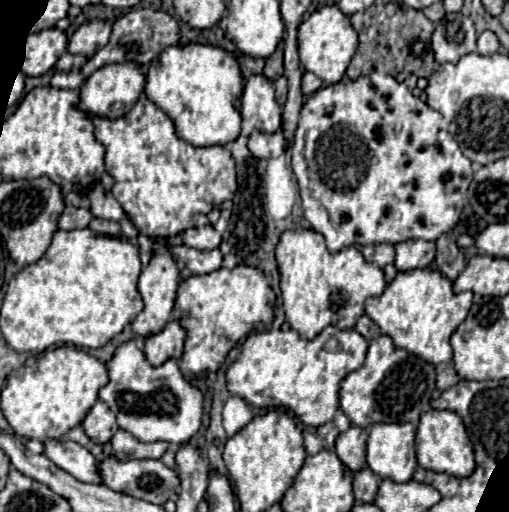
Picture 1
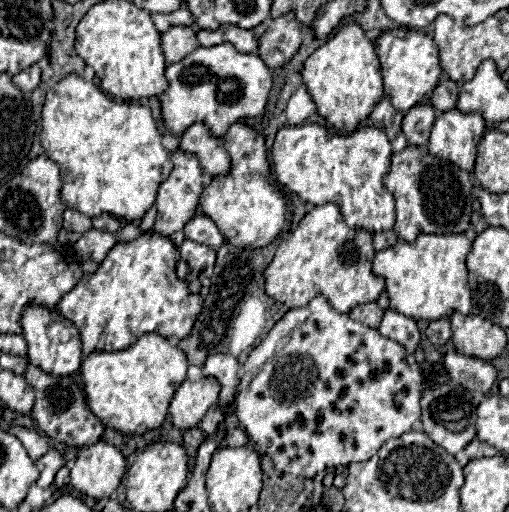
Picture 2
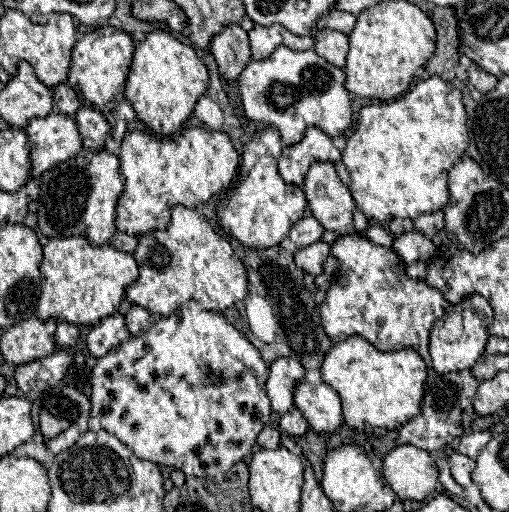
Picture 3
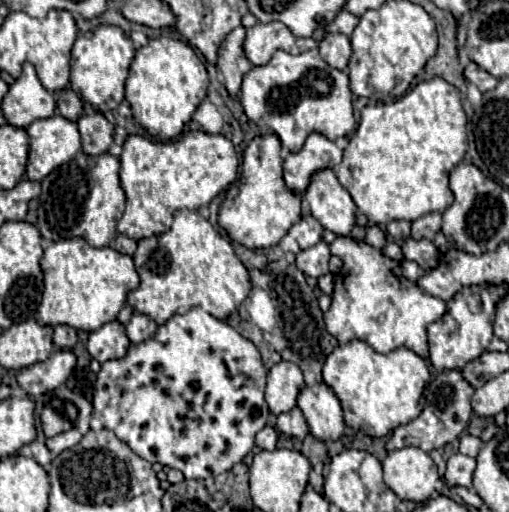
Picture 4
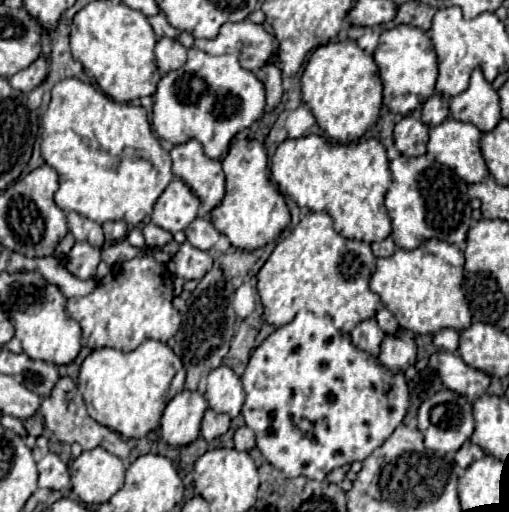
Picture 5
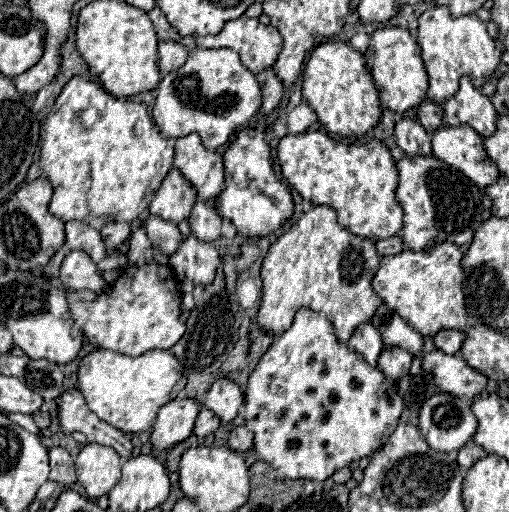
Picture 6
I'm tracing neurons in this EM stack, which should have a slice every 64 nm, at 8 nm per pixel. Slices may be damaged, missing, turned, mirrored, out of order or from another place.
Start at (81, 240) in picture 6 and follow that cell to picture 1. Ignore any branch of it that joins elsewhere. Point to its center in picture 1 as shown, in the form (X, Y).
(71, 216)

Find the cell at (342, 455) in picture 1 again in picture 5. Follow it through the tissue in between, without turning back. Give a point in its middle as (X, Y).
(411, 136)

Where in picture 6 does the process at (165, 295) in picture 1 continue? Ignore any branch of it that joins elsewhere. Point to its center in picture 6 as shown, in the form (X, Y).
(174, 200)

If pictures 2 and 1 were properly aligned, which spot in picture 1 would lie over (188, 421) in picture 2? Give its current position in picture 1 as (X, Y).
(262, 79)

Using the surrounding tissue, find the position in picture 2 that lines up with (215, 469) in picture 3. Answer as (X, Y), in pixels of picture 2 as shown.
(293, 469)

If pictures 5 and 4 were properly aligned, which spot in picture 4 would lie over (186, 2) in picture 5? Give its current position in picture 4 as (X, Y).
(322, 2)

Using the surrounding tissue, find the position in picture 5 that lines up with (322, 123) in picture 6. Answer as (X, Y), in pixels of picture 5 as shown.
(320, 129)

